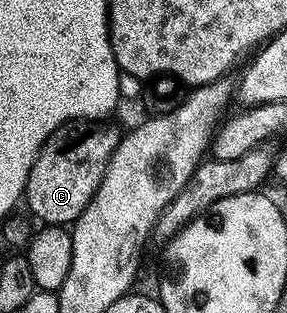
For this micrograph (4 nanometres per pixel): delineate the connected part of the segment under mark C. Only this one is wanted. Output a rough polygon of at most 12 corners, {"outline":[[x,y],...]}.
{"outline":[[71,121],[44,141],[24,203],[72,225],[119,142],[110,121]]}

